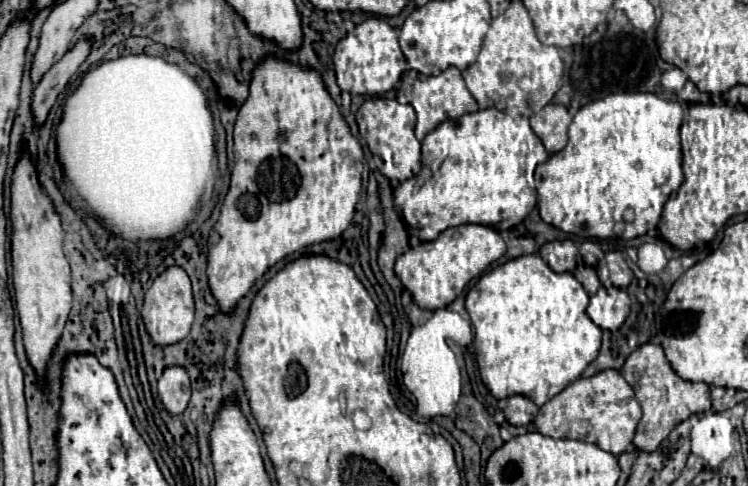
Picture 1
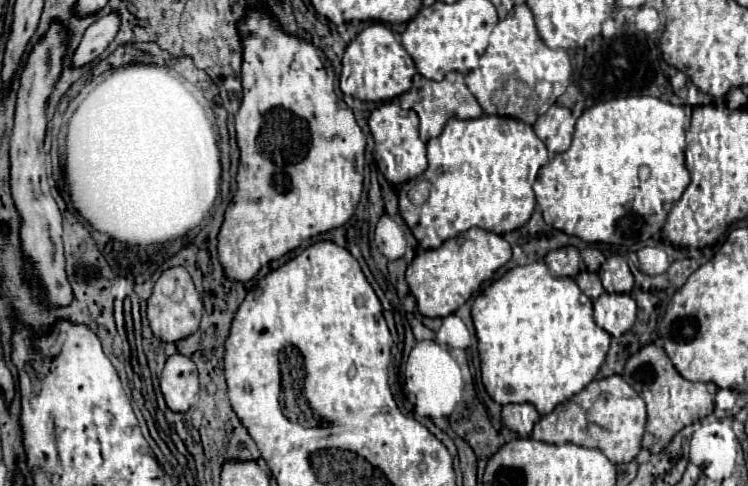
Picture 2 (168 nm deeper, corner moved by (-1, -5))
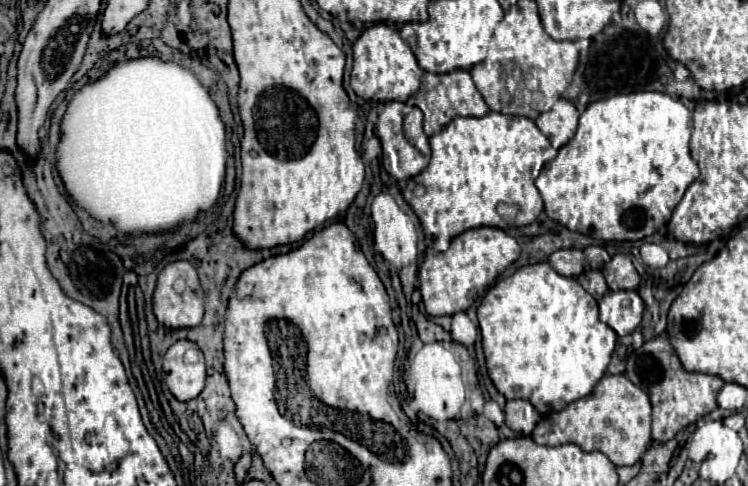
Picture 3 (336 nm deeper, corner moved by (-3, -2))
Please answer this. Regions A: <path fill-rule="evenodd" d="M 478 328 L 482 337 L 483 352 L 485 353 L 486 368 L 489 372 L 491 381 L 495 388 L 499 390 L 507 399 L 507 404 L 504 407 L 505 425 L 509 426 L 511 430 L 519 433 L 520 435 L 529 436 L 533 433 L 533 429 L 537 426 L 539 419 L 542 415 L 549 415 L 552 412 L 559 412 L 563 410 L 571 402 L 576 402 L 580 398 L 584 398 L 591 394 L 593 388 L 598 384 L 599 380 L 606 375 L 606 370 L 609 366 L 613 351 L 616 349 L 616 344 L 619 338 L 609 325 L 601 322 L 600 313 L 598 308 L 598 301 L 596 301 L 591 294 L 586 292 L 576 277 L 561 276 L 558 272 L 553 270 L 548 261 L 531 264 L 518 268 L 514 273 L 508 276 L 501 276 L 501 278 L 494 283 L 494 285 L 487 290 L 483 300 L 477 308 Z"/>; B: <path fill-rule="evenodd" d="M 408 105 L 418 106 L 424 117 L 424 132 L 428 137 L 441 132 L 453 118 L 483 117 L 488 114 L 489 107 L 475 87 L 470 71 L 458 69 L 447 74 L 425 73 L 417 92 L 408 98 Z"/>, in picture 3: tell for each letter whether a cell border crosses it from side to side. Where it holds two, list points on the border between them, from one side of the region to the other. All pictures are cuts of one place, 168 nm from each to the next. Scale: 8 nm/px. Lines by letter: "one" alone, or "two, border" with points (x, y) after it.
A: two, border (507, 399), (526, 399), (541, 415)
B: one

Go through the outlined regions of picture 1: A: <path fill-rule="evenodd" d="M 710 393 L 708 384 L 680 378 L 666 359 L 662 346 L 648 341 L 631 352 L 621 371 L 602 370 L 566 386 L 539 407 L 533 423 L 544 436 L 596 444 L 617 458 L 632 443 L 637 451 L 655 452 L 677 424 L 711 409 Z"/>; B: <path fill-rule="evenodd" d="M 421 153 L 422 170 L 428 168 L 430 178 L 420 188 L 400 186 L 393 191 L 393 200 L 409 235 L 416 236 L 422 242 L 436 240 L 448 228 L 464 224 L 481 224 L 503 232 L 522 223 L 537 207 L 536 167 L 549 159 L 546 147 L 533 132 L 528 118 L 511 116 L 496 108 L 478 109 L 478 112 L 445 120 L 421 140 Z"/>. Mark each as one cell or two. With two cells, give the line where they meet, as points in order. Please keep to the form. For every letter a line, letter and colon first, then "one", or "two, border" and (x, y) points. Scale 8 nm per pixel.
A: two, border (621, 371), (621, 375), (631, 385), (642, 412), (634, 430), (633, 442)
B: one

